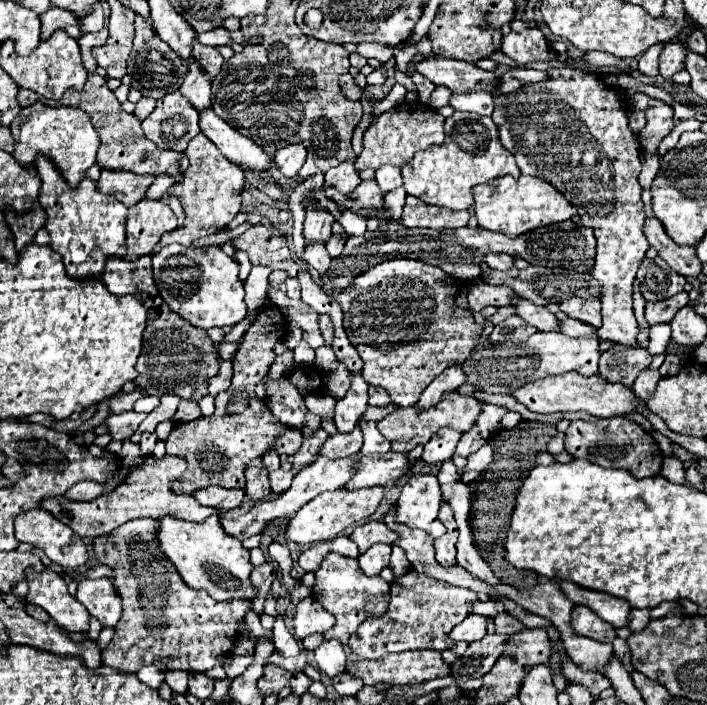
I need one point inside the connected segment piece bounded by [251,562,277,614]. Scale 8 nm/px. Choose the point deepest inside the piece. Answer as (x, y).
(261, 578)

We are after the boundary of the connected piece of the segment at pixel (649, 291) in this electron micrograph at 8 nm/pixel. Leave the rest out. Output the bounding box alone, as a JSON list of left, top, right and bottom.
[637,256,687,302]

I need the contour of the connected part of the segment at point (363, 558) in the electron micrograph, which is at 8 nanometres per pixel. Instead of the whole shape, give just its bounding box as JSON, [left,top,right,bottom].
[359,542,391,576]

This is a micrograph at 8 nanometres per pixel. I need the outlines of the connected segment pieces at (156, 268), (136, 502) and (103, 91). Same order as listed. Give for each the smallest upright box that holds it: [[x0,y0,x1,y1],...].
[[153,244,247,328],[41,456,217,538],[55,74,181,176]]

